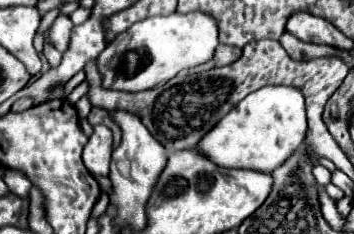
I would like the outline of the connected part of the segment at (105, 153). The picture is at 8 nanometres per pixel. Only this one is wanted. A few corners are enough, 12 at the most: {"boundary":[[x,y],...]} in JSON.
{"boundary":[[93,126],[83,164],[93,176],[109,176],[113,136]]}

